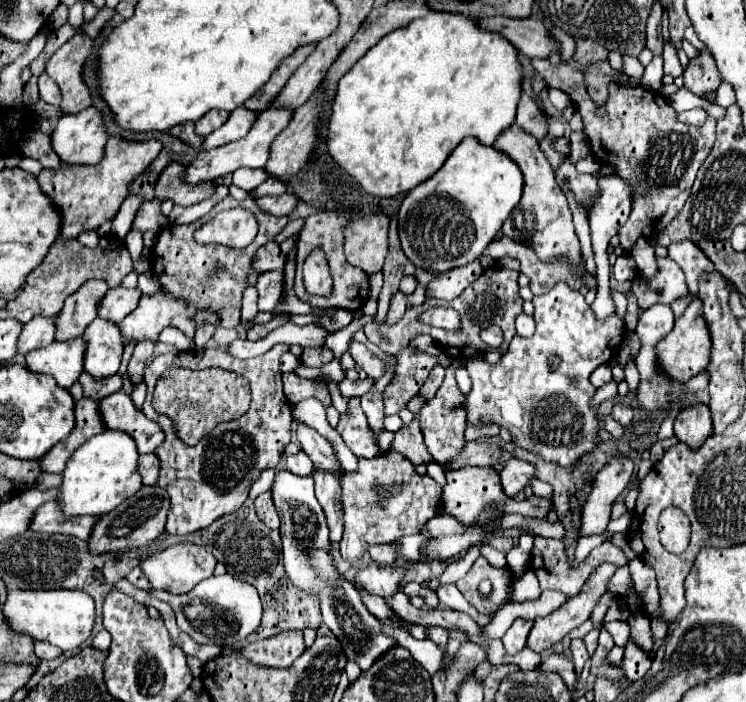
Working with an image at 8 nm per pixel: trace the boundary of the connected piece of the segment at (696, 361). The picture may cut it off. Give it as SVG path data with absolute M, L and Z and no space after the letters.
M695 297L685 309L685 313L675 321L673 331L663 341L659 341L657 353L659 365L665 369L665 373L681 383L687 383L691 377L707 369L707 365L711 363L711 335L703 317L703 301L699 297Z

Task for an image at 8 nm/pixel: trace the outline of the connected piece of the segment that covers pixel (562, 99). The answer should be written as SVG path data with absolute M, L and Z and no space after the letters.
M556 88L549 89L549 99L554 107L560 112L571 105L571 100L568 95Z

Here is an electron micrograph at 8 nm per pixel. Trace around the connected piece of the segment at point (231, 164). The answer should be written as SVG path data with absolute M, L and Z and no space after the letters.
M269 107L265 111L259 113L257 121L253 123L251 131L243 137L243 139L237 139L237 141L231 141L223 147L217 147L217 149L211 149L211 151L205 151L201 153L191 165L187 165L185 169L185 179L189 183L199 183L199 181L217 181L229 173L233 173L235 169L239 167L251 167L251 169L257 169L257 167L265 167L267 159L269 159L269 147L271 143L275 141L275 137L289 125L289 121L293 119L293 111L291 109L285 109L285 107Z

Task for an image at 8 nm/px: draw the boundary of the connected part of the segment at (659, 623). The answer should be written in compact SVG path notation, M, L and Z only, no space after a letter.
M659 611L659 617L653 621L651 619L651 631L654 640L664 640L667 635L667 623L661 619L661 611Z

